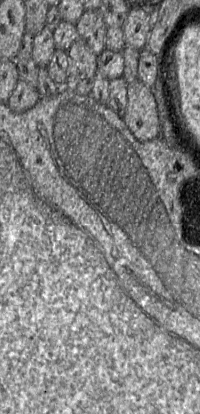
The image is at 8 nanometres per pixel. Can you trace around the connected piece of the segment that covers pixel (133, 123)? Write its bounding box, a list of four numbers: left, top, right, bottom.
[124,79,160,141]

